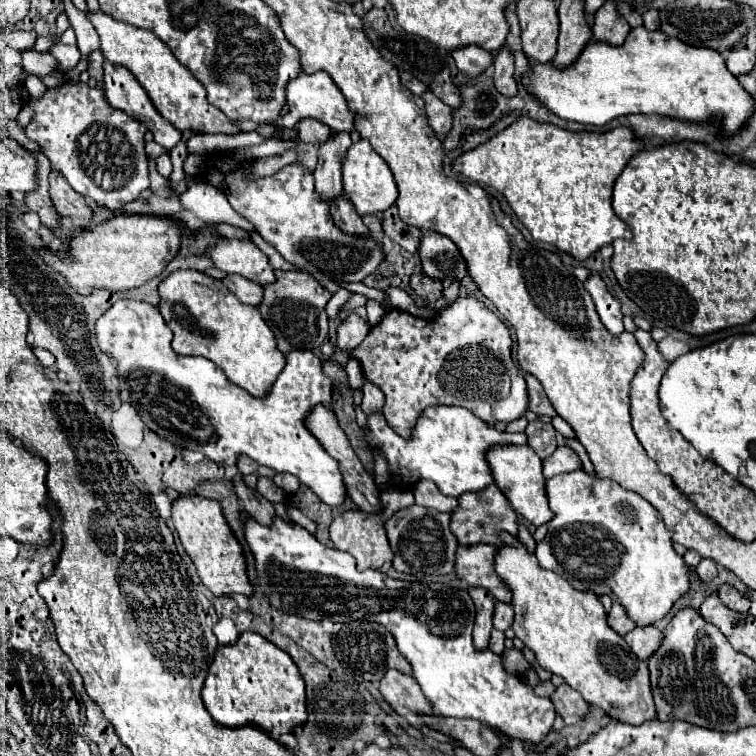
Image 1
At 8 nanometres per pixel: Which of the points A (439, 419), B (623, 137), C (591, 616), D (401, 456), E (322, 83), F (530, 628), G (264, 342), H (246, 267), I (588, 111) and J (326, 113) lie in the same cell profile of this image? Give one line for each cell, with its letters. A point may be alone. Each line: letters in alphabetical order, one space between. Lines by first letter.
A D
B
C F
E J
G
H
I

